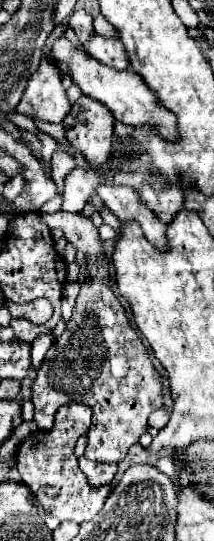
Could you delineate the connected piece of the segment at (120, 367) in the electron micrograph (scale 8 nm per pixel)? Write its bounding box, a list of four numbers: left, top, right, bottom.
[32,211,162,463]

